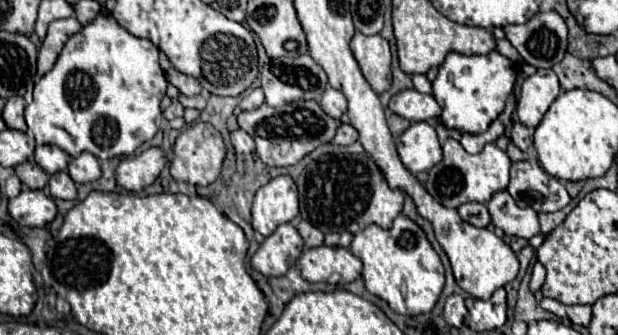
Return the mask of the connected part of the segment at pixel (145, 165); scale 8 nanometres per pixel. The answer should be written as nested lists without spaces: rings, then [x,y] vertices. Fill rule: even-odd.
[[[149,147],[139,155],[133,157],[125,157],[115,175],[117,175],[117,183],[133,193],[139,193],[141,189],[149,187],[161,173],[161,169],[165,167],[165,155],[161,147]]]

